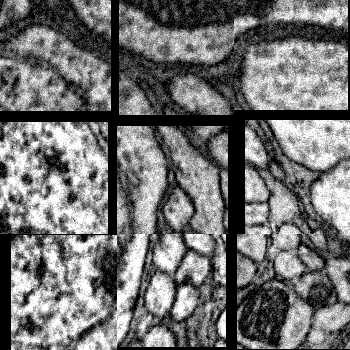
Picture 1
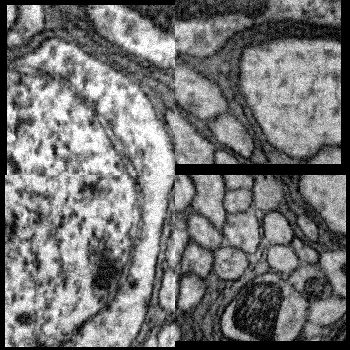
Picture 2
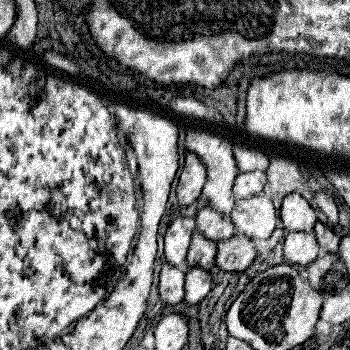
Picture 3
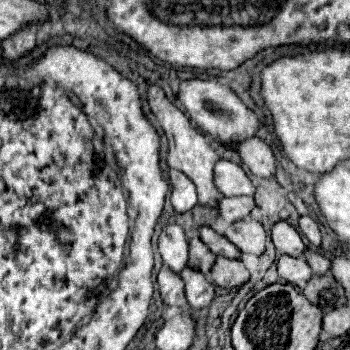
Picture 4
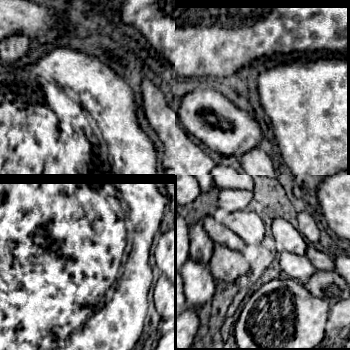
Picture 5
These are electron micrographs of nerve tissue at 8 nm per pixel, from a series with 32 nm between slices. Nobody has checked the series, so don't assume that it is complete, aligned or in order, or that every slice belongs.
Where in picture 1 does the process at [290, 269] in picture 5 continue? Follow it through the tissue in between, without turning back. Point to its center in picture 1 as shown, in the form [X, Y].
[288, 267]

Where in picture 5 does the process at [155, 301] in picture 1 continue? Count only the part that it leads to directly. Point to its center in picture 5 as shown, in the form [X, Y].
[167, 301]

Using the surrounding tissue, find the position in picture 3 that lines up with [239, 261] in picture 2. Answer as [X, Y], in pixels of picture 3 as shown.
[247, 251]

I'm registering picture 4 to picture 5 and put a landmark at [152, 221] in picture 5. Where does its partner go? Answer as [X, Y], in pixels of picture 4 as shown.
[151, 211]

